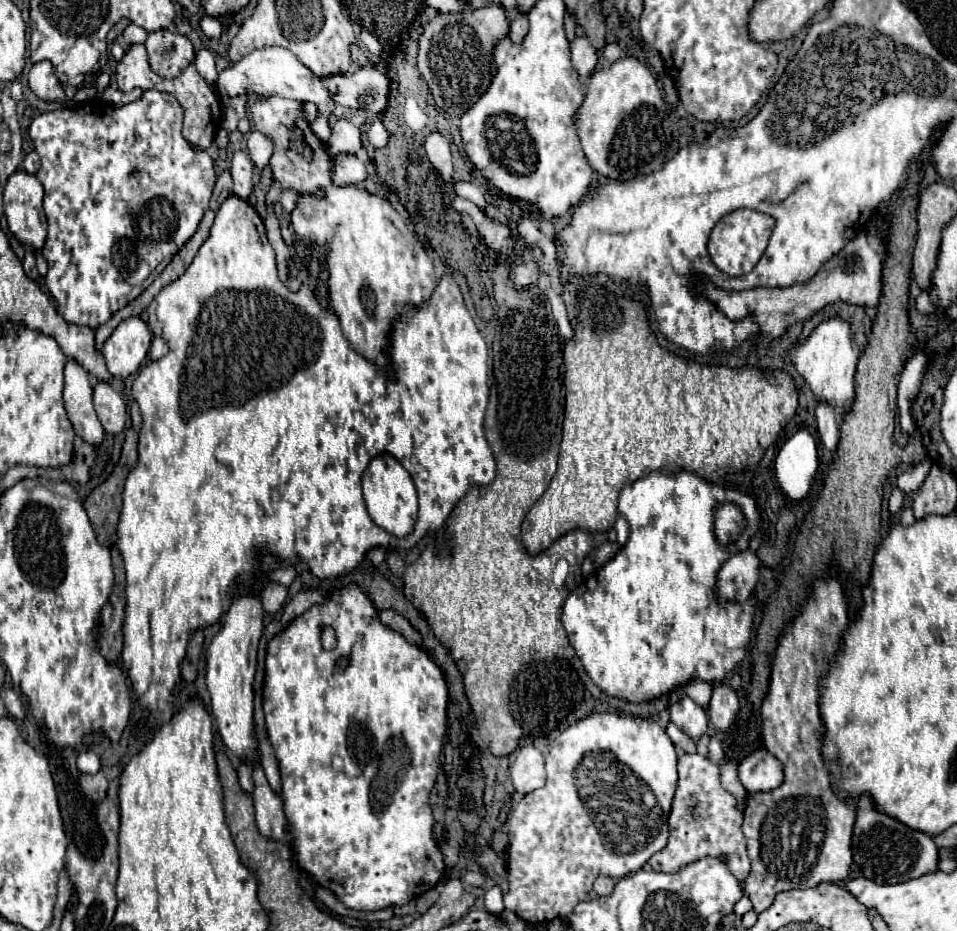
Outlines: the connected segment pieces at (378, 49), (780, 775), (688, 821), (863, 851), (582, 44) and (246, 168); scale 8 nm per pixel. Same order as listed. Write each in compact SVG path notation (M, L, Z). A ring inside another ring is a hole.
M362 31L360 41L362 41L362 45L364 45L370 53L374 53L374 55L370 55L370 61L372 61L374 65L378 65L378 61L380 61L380 53L384 51L382 45L380 45L380 41L378 41L372 33L368 33L368 31Z
M766 749L754 751L738 765L738 775L748 793L772 791L784 781L784 767L780 759L770 755Z
M684 753L678 759L678 789L668 819L670 841L666 849L650 857L650 867L662 873L678 873L682 867L704 857L726 857L730 871L744 883L750 873L746 839L742 835L742 813L736 809L736 799L720 783L720 765L698 753Z
M862 793L856 799L852 857L854 857L854 863L862 869L862 875L866 879L872 879L878 885L906 883L926 873L938 871L938 847L932 841L932 837L922 831L910 829L908 825L900 823L890 815L880 813L876 809L874 799L868 793Z
M576 37L570 43L572 49L572 65L578 71L580 77L590 77L594 67L596 67L596 49L590 45L590 41L586 37Z
M236 151L232 157L232 167L230 167L232 179L234 179L234 195L248 199L252 193L252 177L254 177L254 163L248 153Z

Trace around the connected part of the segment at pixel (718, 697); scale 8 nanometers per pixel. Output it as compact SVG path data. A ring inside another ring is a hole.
M716 685L710 707L708 707L712 725L718 731L726 731L732 725L738 709L740 709L740 703L738 703L736 691L730 685Z

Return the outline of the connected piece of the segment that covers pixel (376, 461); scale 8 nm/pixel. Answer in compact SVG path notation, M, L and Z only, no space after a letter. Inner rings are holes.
M388 453L376 455L362 477L362 489L364 489L364 499L368 513L376 525L380 525L384 531L404 537L412 531L418 515L418 499L416 499L416 487L412 483L412 477L408 471L400 465L400 461Z

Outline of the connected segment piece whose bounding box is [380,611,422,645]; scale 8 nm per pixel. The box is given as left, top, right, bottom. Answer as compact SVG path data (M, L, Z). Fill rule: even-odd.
M380 611L380 619L382 619L384 625L388 625L388 627L392 627L394 631L402 633L402 635L406 637L406 641L410 641L410 643L414 643L414 645L420 645L420 643L422 643L420 633L418 633L400 613L396 613L396 611Z

